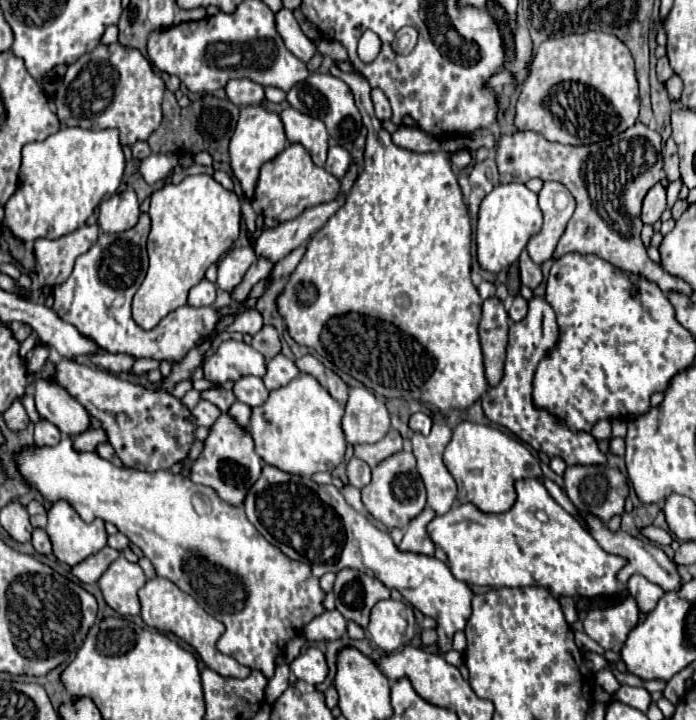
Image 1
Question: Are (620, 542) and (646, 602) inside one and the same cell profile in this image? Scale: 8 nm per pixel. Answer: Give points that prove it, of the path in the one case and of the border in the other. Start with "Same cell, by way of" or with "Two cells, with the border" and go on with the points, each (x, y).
Two cells, with the border (625, 587), (628, 580), (634, 574), (641, 574), (650, 582), (661, 586), (665, 593)

